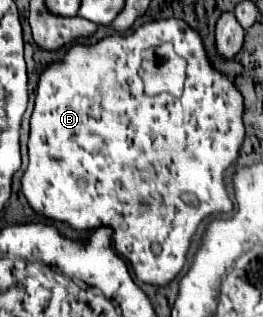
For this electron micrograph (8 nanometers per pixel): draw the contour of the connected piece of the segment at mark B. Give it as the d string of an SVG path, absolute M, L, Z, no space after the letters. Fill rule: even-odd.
M153 19L145 25L141 25L139 29L135 29L131 35L109 35L103 37L97 43L77 43L73 47L69 47L65 51L65 55L59 61L53 61L49 65L45 65L45 69L41 71L39 77L39 85L37 85L37 99L35 99L35 109L31 115L31 135L29 135L29 167L21 177L21 191L29 203L29 207L39 213L45 215L53 221L65 223L75 231L95 231L99 227L111 227L113 229L113 247L117 247L117 253L127 259L129 263L133 263L133 271L137 275L139 281L149 283L149 285L157 285L157 287L167 287L183 269L185 261L187 261L187 251L191 245L191 239L199 227L199 223L213 215L213 213L231 213L233 211L233 199L227 193L225 187L225 173L227 169L237 161L239 151L243 147L243 139L245 139L245 125L243 125L243 95L239 93L235 81L231 81L225 73L217 71L213 67L213 63L209 61L203 37L197 29L193 29L191 25L187 25L185 21L179 19ZM163 41L171 41L175 45L177 55L187 59L187 81L185 81L185 91L179 99L167 95L158 95L158 97L148 97L143 93L143 83L137 75L139 71L139 57L141 51L153 45L161 45Z

